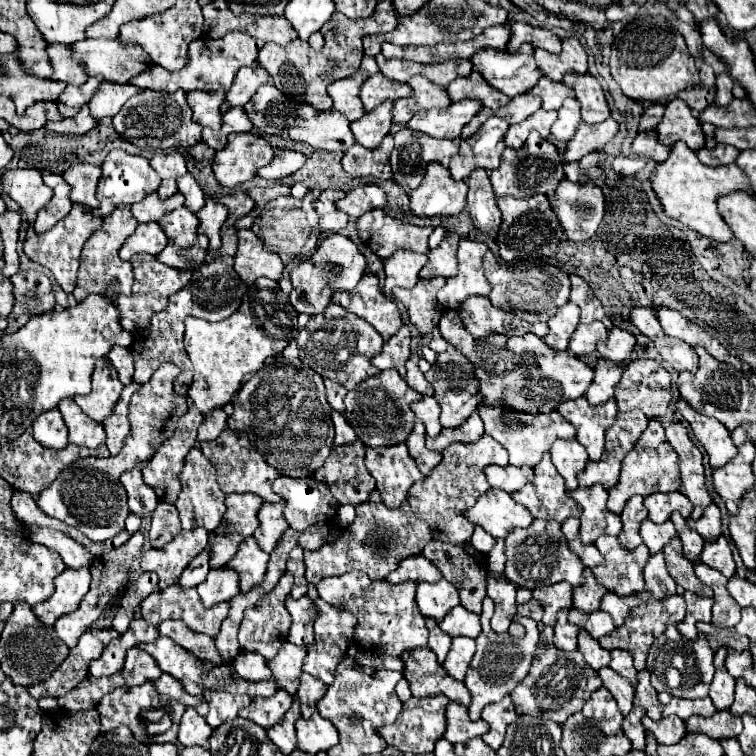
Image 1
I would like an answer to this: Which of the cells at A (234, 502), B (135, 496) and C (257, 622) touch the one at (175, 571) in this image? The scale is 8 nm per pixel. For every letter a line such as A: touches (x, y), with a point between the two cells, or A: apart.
A: touches (207, 540)
B: apart
C: apart

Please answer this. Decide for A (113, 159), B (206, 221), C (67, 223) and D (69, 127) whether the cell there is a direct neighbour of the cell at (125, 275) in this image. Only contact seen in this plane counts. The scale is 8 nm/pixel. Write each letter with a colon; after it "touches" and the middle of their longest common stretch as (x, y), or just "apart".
A: touches (115, 209)
B: apart
C: touches (80, 256)
D: apart

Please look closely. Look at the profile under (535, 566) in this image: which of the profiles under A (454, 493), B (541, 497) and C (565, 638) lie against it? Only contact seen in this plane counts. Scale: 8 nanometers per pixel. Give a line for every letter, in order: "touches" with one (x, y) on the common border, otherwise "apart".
A: apart
B: touches (547, 519)
C: apart

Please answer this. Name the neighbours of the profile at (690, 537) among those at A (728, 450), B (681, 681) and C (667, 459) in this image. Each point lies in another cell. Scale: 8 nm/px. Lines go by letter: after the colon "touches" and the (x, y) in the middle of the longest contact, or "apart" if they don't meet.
A: apart
B: apart
C: apart

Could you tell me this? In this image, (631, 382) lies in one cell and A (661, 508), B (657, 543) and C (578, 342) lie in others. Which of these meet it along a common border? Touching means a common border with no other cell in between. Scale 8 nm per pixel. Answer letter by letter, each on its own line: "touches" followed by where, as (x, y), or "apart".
A: apart
B: apart
C: apart

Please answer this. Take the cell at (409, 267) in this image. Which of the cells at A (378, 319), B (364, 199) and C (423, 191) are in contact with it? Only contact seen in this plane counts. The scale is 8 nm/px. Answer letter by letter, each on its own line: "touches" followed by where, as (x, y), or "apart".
A: touches (384, 292)
B: apart
C: apart

